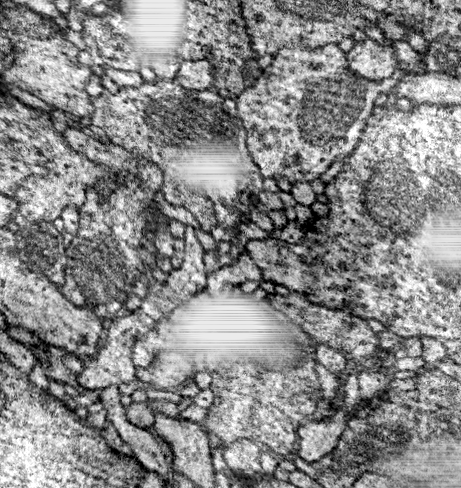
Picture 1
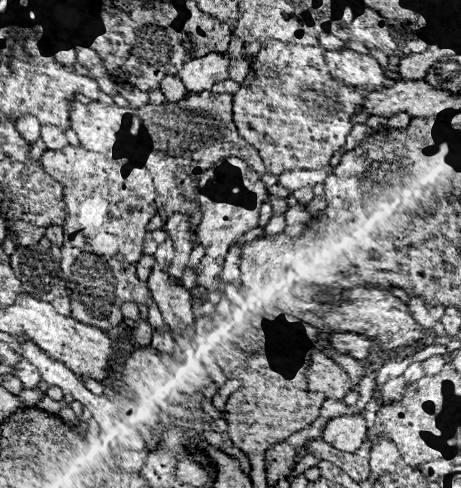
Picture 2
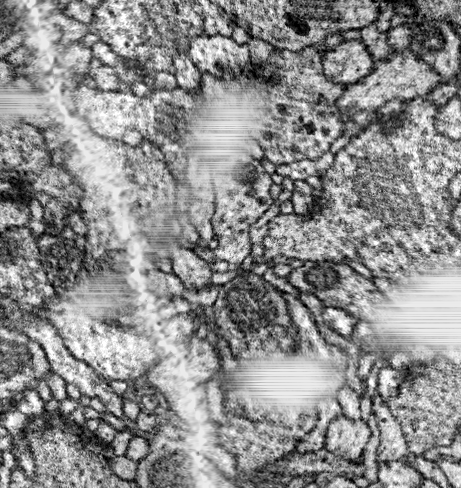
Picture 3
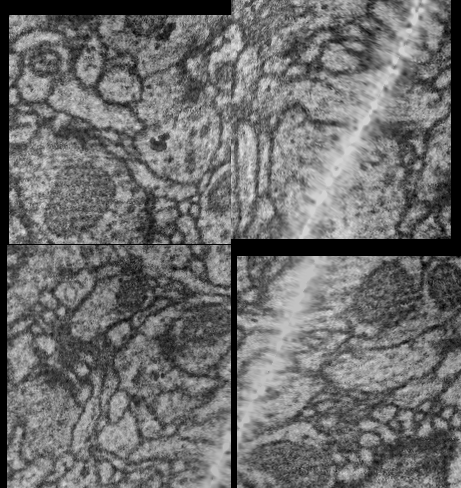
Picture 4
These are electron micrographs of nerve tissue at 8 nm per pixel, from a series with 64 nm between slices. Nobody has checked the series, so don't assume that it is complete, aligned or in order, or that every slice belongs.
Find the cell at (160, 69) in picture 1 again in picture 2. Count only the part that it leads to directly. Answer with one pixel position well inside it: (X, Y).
(170, 85)

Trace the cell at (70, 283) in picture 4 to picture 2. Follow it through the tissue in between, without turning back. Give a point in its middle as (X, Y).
(429, 317)

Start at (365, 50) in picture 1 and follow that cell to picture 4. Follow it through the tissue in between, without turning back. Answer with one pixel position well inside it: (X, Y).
(120, 85)

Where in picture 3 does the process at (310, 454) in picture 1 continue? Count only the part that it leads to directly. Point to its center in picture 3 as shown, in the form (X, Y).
(352, 440)

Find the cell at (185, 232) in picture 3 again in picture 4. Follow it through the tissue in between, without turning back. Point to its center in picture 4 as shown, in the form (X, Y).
(264, 213)

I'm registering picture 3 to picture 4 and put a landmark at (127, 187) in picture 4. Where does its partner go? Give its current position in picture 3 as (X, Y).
(343, 172)

